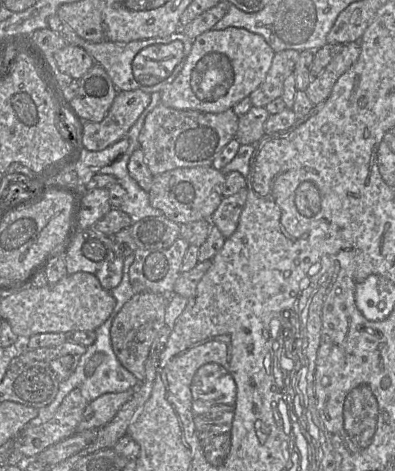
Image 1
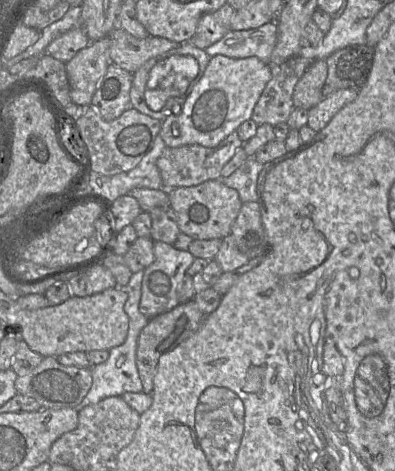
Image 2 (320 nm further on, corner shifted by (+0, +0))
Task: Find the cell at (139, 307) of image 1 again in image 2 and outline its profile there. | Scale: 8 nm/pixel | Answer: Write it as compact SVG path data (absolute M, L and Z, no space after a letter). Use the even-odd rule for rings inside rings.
M189 300L168 312L148 320L147 325L141 330L138 336L136 350L136 365L143 386L142 392L150 395L152 394L154 376L157 371L160 356L172 351L176 346L197 331L204 317L205 314L199 309L196 302L194 300Z

